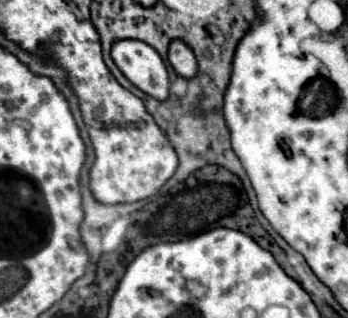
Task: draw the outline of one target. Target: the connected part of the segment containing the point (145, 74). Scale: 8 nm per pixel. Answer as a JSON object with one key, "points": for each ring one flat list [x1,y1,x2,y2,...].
{"points":[[123,39,113,43,111,57,137,89,159,101,169,97,167,67,151,45,137,39]]}

